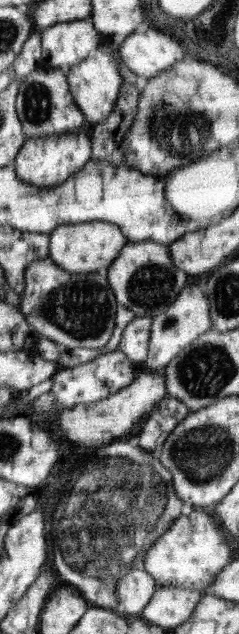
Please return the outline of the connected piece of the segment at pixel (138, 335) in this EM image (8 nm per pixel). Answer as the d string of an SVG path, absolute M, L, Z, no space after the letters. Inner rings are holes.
M136 316L123 331L119 350L133 366L143 363L148 355L151 325L152 317Z

